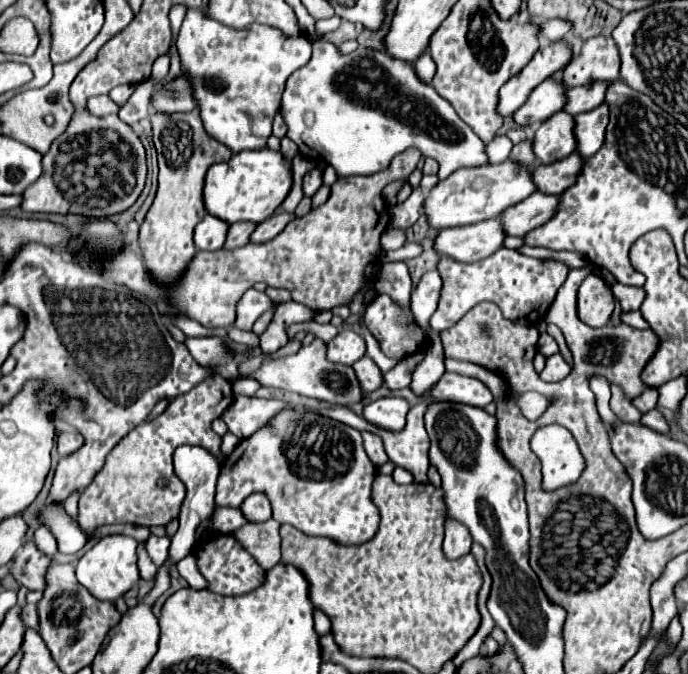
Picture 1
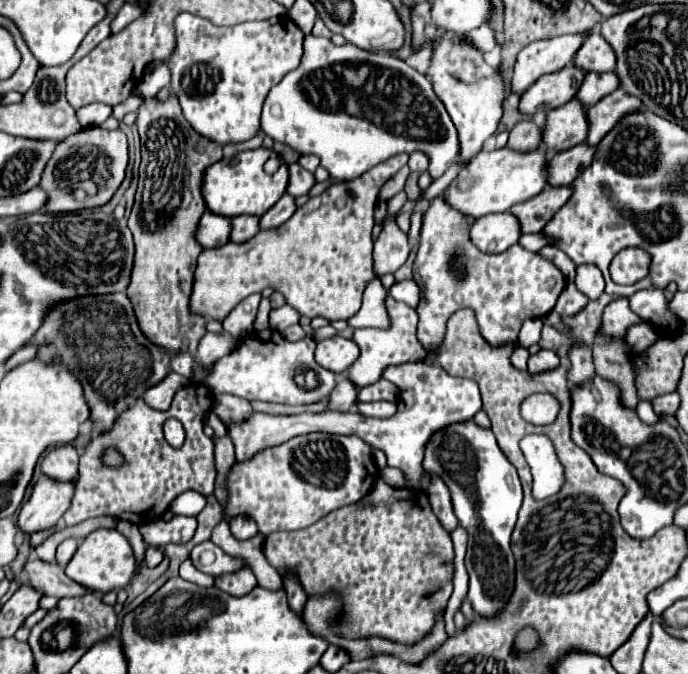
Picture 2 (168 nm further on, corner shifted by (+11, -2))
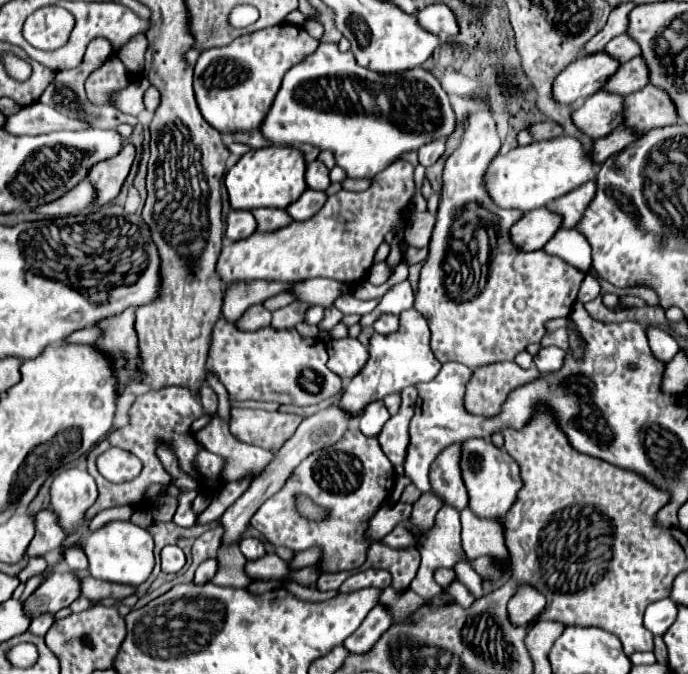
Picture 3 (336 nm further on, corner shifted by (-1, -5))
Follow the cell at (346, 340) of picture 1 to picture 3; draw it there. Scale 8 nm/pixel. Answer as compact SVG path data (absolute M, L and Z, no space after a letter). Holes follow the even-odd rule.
M340 338L328 342L328 368L340 378L352 378L368 360L368 350L356 338Z

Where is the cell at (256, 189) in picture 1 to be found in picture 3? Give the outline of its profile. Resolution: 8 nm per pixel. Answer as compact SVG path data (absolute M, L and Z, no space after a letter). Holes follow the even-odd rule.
M268 146L246 152L226 174L226 188L232 210L254 208L288 208L306 190L304 156L290 146Z

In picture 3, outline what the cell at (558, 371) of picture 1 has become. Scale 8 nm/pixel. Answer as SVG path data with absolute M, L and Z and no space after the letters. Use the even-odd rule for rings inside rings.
M550 346L550 348L542 348L536 356L534 356L534 364L540 372L544 374L550 374L550 372L558 372L560 366L564 364L564 356L566 352L556 348L556 346Z

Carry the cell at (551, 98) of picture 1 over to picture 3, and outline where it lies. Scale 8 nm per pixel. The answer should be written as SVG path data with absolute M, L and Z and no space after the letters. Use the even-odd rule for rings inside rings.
M604 52L578 58L556 76L552 98L558 104L574 106L596 94L604 86L604 82L616 72L616 68L618 62Z

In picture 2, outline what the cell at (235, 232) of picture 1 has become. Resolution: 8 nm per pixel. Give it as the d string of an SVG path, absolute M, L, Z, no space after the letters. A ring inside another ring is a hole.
M236 215L232 219L232 235L230 241L244 243L252 239L260 231L260 217L258 215Z

